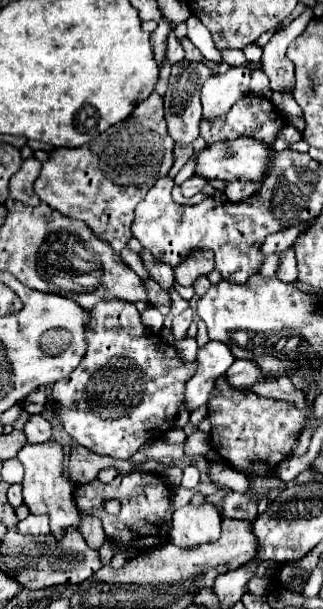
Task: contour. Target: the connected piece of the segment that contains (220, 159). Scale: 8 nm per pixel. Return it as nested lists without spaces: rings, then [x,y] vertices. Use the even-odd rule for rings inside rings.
[[[235,138],[225,142],[215,142],[211,146],[205,146],[197,158],[195,158],[195,174],[211,180],[263,180],[263,168],[267,168],[267,156],[271,156],[271,148],[265,144],[257,144],[257,140],[251,138]]]

